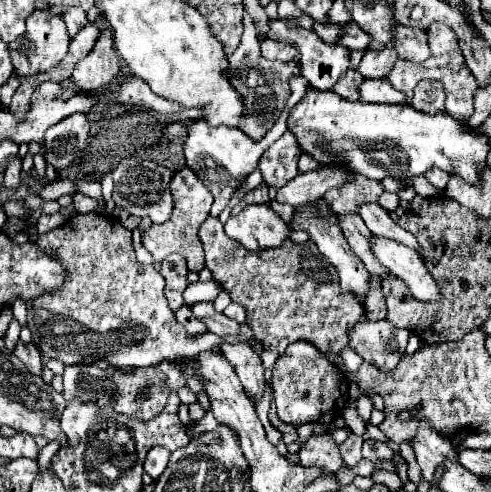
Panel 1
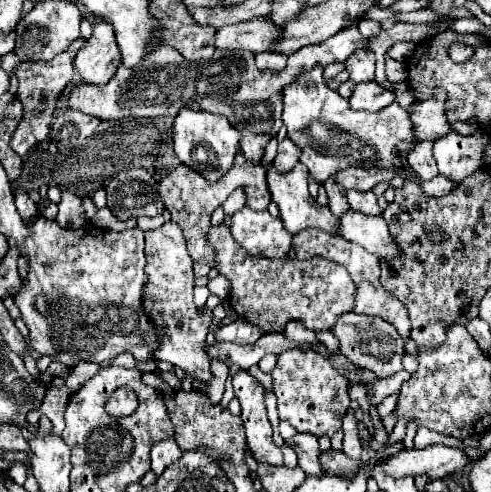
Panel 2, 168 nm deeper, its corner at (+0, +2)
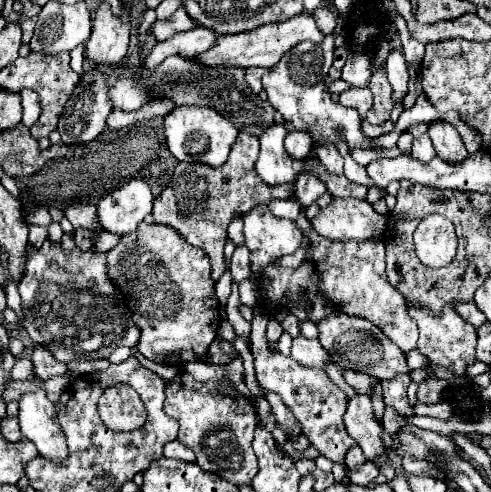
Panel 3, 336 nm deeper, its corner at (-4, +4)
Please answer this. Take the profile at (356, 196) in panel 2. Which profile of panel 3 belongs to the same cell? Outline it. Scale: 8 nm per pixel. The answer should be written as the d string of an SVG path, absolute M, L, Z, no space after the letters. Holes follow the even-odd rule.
M306 160L304 170L314 170L316 176L326 182L328 192L332 192L332 196L336 196L336 198L360 198L360 200L366 200L366 194L368 194L366 186L350 182L346 176L328 174L322 164L314 164L312 166L312 160Z

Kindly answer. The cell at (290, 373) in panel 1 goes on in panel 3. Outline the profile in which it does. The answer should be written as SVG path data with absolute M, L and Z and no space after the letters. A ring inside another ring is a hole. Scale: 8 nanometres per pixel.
M256 308L254 320L252 320L250 346L252 346L256 378L258 378L260 386L276 392L282 398L282 402L294 412L298 424L302 426L302 434L310 440L310 444L316 450L320 450L332 462L344 462L348 448L356 444L356 440L344 428L344 408L348 408L346 394L328 378L328 374L324 370L304 368L290 356L272 354L268 348L268 340L266 340L266 324L268 324L268 318L264 316L264 312L260 312Z

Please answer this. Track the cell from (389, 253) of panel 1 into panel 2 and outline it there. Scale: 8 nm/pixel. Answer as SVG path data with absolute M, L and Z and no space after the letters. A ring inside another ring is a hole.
M348 210L338 220L338 236L360 244L380 258L392 258L392 254L396 254L396 244L392 242L382 216L368 216L356 210Z

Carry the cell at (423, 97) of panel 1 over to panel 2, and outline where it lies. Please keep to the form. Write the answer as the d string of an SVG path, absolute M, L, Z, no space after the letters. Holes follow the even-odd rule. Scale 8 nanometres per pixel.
M436 90L436 98L430 98L428 102L414 102L410 120L418 140L434 140L448 134L452 128L444 114L444 90Z

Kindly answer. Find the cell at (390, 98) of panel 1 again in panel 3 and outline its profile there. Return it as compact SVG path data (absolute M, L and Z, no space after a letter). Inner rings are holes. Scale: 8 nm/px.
M350 88L348 92L340 94L340 104L356 108L358 114L364 118L366 112L372 108L372 92L368 88Z

